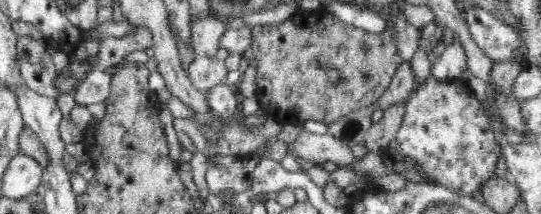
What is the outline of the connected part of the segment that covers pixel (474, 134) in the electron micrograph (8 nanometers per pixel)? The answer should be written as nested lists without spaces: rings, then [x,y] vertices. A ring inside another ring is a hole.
[[[430,77],[429,80],[417,85],[416,93],[412,95],[412,103],[407,103],[407,99],[405,100],[403,120],[398,133],[395,134],[390,149],[394,149],[394,152],[404,157],[416,159],[422,165],[424,175],[430,175],[436,183],[440,183],[440,187],[446,187],[450,191],[464,195],[465,198],[472,198],[474,193],[481,193],[482,186],[495,175],[502,144],[496,144],[494,132],[480,101],[470,92],[464,91],[462,86],[453,80],[438,80]],[[407,105],[410,105],[410,109],[414,109],[414,117],[420,117],[416,119],[416,125],[408,125]]]

